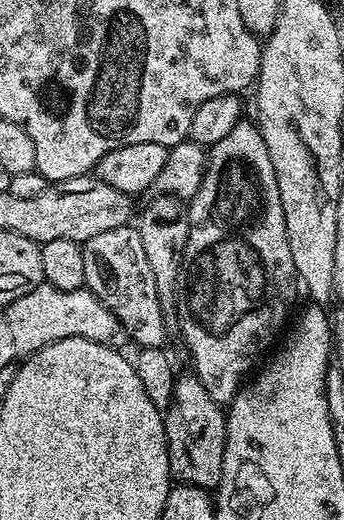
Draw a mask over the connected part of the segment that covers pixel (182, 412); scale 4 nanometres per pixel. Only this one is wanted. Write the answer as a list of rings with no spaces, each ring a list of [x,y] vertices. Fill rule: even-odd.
[[[181,373],[174,384],[174,396],[163,411],[168,459],[177,483],[205,488],[219,487],[222,464],[226,461],[226,414],[221,403],[210,400],[195,373]]]

